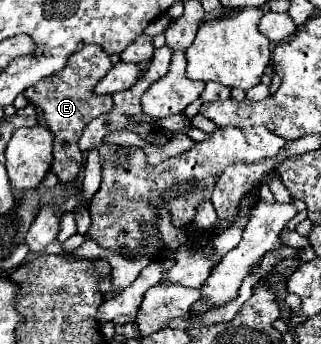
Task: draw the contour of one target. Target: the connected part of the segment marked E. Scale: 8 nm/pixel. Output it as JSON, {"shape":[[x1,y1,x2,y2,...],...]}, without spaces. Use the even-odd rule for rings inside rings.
{"shape":[[84,45,84,49,76,51,68,59,66,67,60,73,44,77,36,85,28,87,28,91,24,91,24,95,30,99,30,103,34,103,34,107,38,107,42,111,46,125,50,127,50,131,56,137,52,173,56,173,62,183,74,181,82,169,82,153,78,149,78,139,80,139,84,127,98,115,108,113,112,109,110,97,96,95,92,91,92,87,96,87,96,83,110,71,110,67,112,67,112,59,102,47]]}

